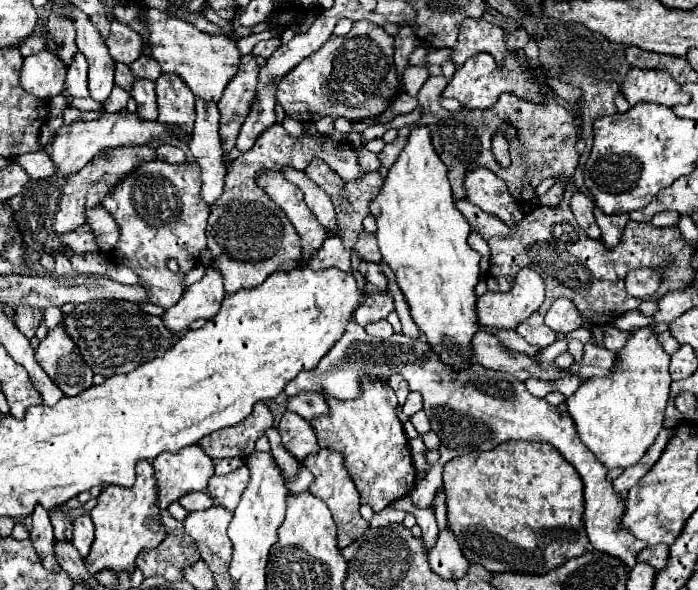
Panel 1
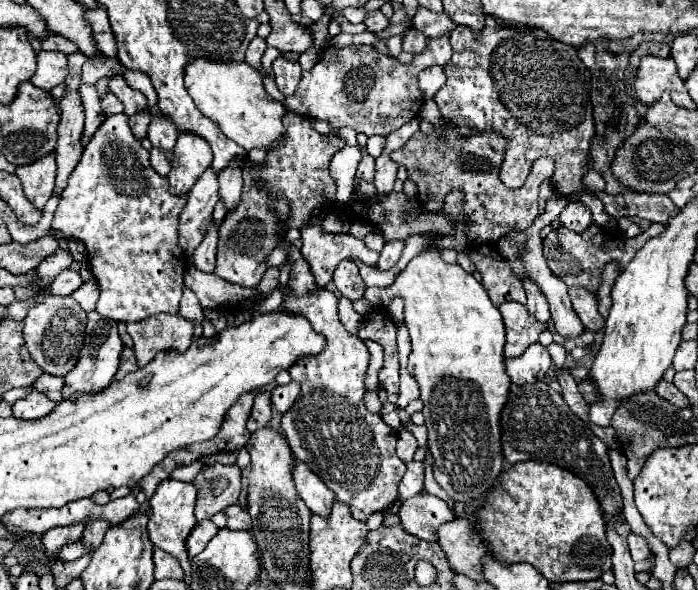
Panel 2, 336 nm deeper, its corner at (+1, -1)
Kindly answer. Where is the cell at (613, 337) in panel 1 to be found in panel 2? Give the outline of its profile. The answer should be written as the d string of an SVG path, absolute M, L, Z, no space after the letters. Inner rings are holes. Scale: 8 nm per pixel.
M574 286L574 288L568 288L568 296L570 296L572 308L574 308L574 312L578 314L578 318L582 320L584 328L598 332L598 330L604 326L604 318L602 318L600 312L598 312L596 296L590 294L588 290L576 288L576 286Z

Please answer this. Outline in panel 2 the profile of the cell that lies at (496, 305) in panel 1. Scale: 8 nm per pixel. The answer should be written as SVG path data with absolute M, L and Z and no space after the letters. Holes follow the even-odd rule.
M508 302L498 306L504 324L506 324L506 358L518 358L524 354L524 350L538 342L538 336L542 330L546 330L546 324L538 322L522 304Z

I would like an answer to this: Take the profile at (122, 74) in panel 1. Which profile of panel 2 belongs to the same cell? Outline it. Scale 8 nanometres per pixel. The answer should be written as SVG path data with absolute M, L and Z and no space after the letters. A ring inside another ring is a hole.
M140 112L140 114L136 114L136 116L130 116L128 118L128 122L130 122L130 128L132 128L132 132L134 132L134 136L138 138L138 140L142 140L142 138L146 138L148 136L148 124L150 124L150 112Z

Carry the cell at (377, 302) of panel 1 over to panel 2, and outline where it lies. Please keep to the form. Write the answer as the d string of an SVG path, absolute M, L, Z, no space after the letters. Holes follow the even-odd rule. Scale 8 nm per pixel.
M402 240L386 242L384 248L382 248L382 252L380 252L378 268L380 268L380 270L388 270L388 268L392 268L392 266L398 262L398 258L400 258L402 248L404 248L404 242L402 242Z

